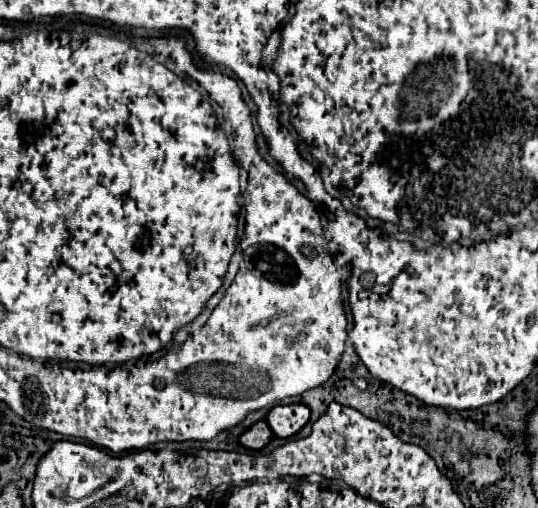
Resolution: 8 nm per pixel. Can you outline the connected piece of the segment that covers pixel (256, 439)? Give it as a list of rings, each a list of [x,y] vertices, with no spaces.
[[[258,421],[256,425],[252,425],[252,427],[240,437],[240,443],[242,443],[246,449],[258,451],[258,449],[266,447],[266,445],[272,441],[272,437],[274,437],[274,433],[272,433],[272,429],[268,427],[268,423],[266,423],[266,421]]]

